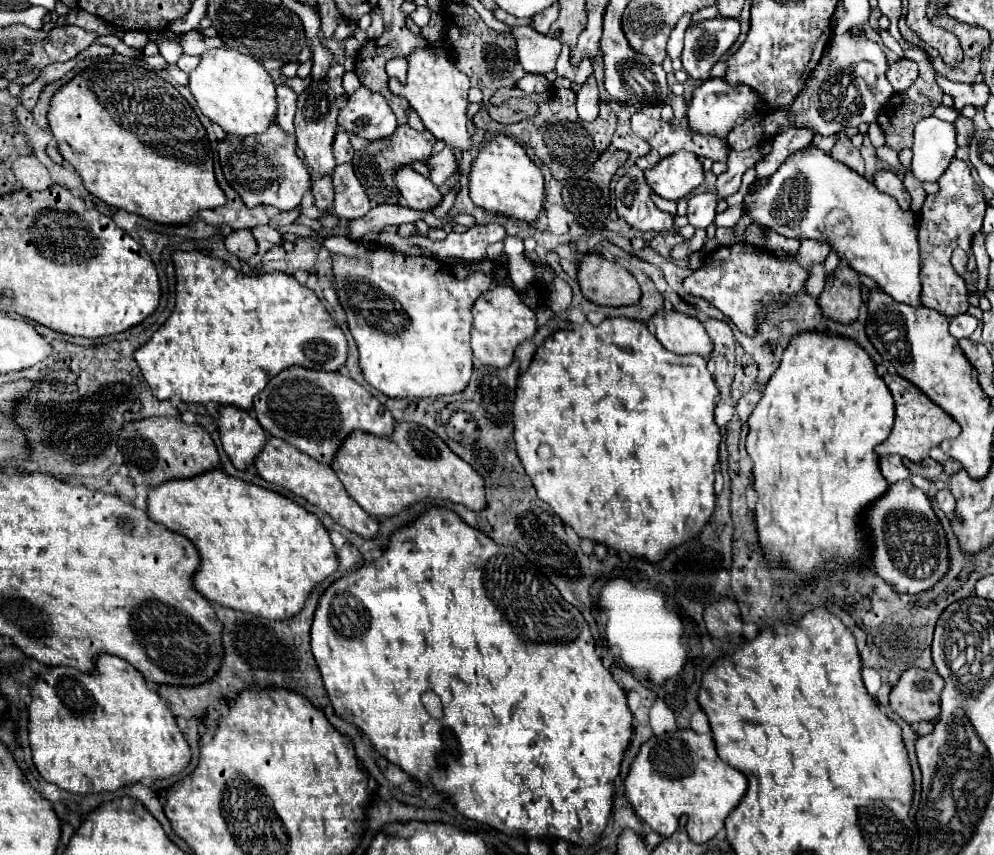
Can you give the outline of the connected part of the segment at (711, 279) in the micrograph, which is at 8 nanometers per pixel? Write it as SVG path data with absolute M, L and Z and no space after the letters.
M734 243L712 251L702 263L702 267L684 279L684 289L696 297L712 301L724 315L734 321L734 325L742 333L752 337L756 333L756 313L770 299L782 301L784 297L798 295L806 281L808 271L804 271L804 267L800 267L792 255L780 259L772 251L748 243Z

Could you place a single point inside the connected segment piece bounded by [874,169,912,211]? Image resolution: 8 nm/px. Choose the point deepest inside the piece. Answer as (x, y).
(888, 182)

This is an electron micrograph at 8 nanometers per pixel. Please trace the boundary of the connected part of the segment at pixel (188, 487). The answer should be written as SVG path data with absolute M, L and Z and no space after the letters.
M210 469L188 479L170 479L160 487L148 489L146 513L152 521L162 523L194 543L200 553L200 567L192 575L192 585L212 605L232 607L266 619L288 619L302 609L314 585L338 567L336 551L316 515L280 493L246 483L222 469Z

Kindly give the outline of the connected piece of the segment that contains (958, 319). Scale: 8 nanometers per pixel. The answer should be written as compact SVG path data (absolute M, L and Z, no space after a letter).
M964 313L964 315L956 315L950 319L950 333L956 337L956 339L962 339L962 337L970 337L976 329L978 321L976 317Z

